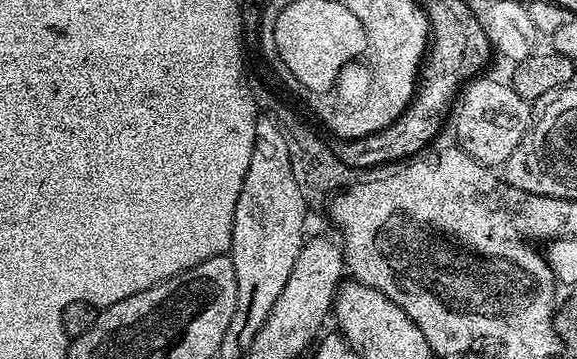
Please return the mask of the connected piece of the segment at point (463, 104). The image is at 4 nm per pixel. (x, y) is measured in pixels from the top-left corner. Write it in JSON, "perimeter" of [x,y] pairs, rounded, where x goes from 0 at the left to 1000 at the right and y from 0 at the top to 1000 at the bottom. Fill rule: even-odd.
{"perimeter":[[[828,212],[799,242],[782,309],[782,362],[785,351],[787,368],[792,370],[790,404],[804,429],[816,435],[827,451],[835,451],[839,462],[868,468],[886,435],[886,423],[899,412],[899,390],[906,390],[917,340],[924,329],[924,301],[919,284],[899,267],[899,256],[889,251],[880,226],[860,228],[854,217],[841,214]]]}

